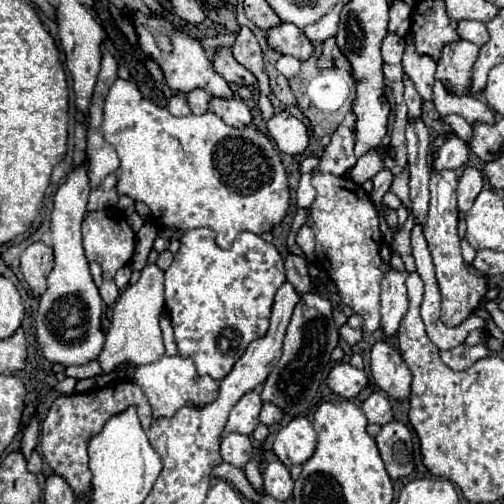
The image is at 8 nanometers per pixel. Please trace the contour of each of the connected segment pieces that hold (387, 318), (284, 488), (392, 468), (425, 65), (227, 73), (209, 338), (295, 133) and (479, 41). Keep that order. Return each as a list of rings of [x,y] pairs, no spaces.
[[[389,269],[381,281],[381,325],[389,337],[395,335],[407,313],[407,273]]]
[[[273,461],[263,471],[265,481],[265,493],[275,497],[277,501],[287,501],[293,491],[293,481],[289,475],[289,469],[281,461]]]
[[[391,421],[383,425],[375,441],[391,479],[407,477],[415,469],[411,431],[403,423]]]
[[[407,35],[407,49],[403,55],[403,71],[415,83],[419,95],[425,101],[433,101],[433,83],[435,83],[435,67],[437,63],[427,55],[417,55],[411,35]]]
[[[225,47],[215,49],[213,69],[215,69],[227,83],[237,83],[237,85],[247,85],[247,87],[257,87],[255,75],[235,61],[231,49],[225,49]]]
[[[207,227],[191,229],[181,237],[181,249],[177,251],[171,267],[165,271],[165,309],[175,331],[175,343],[179,355],[193,359],[197,375],[209,375],[213,379],[223,379],[237,359],[245,353],[253,339],[267,333],[269,315],[275,291],[285,283],[283,257],[273,243],[263,241],[255,233],[239,233],[231,249],[219,249],[215,245],[215,233]]]
[[[281,111],[267,121],[267,131],[277,147],[287,155],[301,155],[309,145],[307,127],[293,115]]]
[[[459,21],[457,33],[461,35],[461,39],[471,41],[479,47],[489,41],[489,31],[487,31],[485,23],[481,23],[481,21]]]

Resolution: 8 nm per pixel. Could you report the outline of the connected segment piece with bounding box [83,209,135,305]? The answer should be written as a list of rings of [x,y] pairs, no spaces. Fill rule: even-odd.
[[[97,211],[97,213],[87,213],[83,221],[83,249],[85,257],[89,261],[97,261],[103,269],[103,285],[99,287],[99,293],[107,305],[113,305],[119,297],[119,289],[113,283],[113,277],[119,267],[127,265],[133,257],[135,251],[135,235],[127,223],[127,219],[121,217],[117,211]]]

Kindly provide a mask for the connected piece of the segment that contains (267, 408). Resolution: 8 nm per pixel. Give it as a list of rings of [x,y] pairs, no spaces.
[[[263,403],[263,407],[261,407],[261,423],[263,425],[279,423],[281,417],[283,417],[283,411],[279,407],[275,407],[273,403]]]

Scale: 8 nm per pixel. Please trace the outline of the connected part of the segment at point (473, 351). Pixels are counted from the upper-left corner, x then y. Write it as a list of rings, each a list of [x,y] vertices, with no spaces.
[[[479,343],[479,345],[459,345],[459,347],[453,347],[453,349],[447,349],[447,351],[441,351],[441,361],[451,367],[453,371],[463,371],[467,367],[471,367],[473,363],[477,363],[479,359],[487,357],[489,355],[489,349]]]

